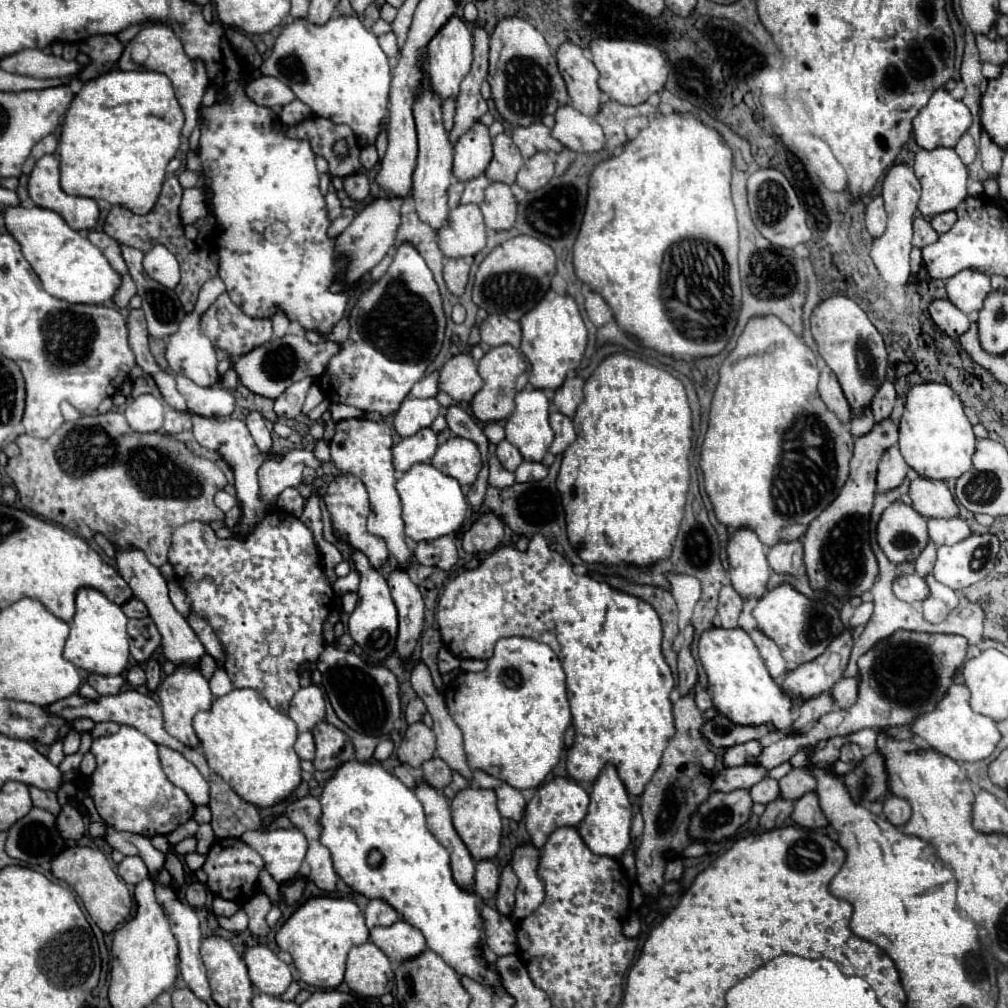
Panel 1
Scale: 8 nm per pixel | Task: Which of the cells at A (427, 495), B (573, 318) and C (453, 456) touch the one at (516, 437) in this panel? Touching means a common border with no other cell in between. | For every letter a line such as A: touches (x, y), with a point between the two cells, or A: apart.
A: apart
B: touches (537, 388)
C: apart

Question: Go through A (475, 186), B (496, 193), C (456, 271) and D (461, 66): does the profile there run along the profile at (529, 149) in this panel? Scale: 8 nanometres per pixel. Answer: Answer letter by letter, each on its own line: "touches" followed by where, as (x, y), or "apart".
A: apart
B: apart
C: apart
D: apart

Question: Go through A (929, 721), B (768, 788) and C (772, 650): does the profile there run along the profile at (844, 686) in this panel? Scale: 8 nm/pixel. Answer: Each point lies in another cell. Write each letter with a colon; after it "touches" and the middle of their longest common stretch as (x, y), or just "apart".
A: apart
B: apart
C: apart

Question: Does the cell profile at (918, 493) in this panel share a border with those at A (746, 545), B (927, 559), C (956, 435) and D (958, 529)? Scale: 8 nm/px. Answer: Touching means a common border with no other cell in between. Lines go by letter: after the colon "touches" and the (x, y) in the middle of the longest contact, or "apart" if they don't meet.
A: apart
B: apart
C: touches (933, 479)
D: touches (942, 518)

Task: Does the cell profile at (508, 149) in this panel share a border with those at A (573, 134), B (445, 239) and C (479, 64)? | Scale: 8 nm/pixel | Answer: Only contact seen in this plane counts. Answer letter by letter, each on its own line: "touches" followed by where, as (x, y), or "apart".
A: apart
B: apart
C: apart

